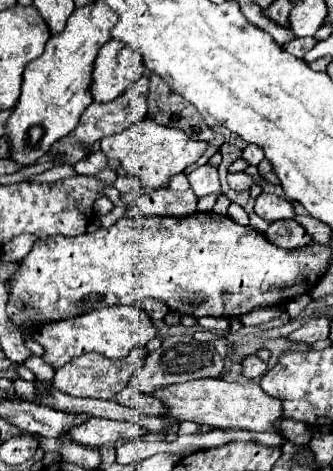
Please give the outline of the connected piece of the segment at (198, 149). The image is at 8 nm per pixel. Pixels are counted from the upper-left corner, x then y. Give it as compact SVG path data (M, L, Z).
M144 117L144 121L138 121L136 125L128 127L124 133L116 133L112 137L104 137L100 141L100 149L106 157L118 159L120 165L126 169L126 173L138 177L144 187L148 189L162 189L168 187L168 181L172 175L182 173L186 167L194 165L202 153L206 151L206 141L196 141L188 137L182 129L176 127L164 127L156 121Z

